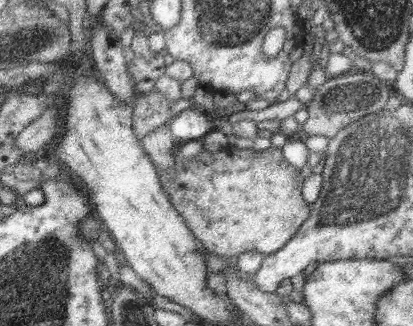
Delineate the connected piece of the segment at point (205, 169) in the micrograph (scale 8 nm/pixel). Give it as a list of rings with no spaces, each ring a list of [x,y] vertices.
[[[271,146],[262,152],[221,148],[212,154],[200,152],[191,158],[184,158],[180,152],[173,155],[172,171],[158,172],[160,185],[194,238],[212,255],[233,259],[247,250],[258,251],[263,255],[272,254],[292,238],[292,234],[310,214],[311,205],[300,196],[300,186],[305,178],[300,175],[300,168],[286,161],[280,148]]]

